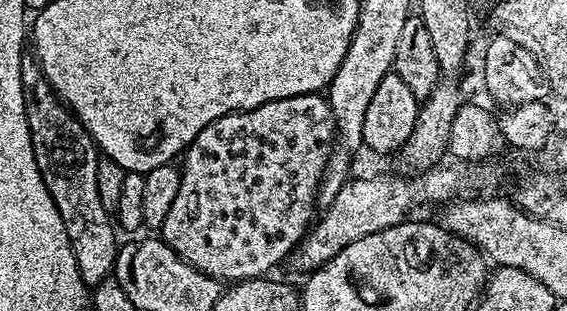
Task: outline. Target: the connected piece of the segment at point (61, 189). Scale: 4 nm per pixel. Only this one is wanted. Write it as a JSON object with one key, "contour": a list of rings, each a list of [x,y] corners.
{"contour":[[[25,56],[22,60],[22,88],[26,124],[30,128],[30,140],[34,144],[34,160],[38,160],[42,180],[62,216],[78,272],[89,288],[95,288],[113,273],[118,249],[113,215],[102,206],[98,194],[101,159],[98,157],[96,143],[88,134],[87,128],[68,109],[68,105],[56,95],[35,57]]]}

